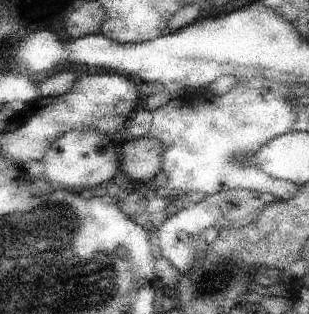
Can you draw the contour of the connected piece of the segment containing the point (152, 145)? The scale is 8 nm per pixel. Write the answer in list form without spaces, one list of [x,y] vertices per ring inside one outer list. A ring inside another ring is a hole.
[[[149,135],[120,142],[122,170],[126,177],[129,177],[138,187],[143,185],[153,186],[156,174],[162,171],[163,155],[164,149],[162,144]]]

